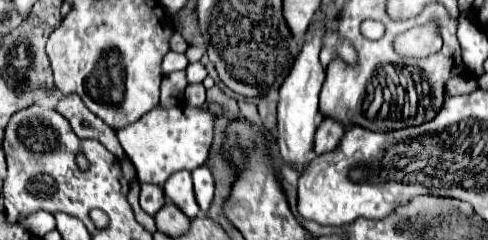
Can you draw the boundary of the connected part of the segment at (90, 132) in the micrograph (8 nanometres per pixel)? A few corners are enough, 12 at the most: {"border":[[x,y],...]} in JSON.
{"border":[[75,94],[63,96],[57,112],[79,138],[95,138],[119,160],[125,152],[101,118]]}

